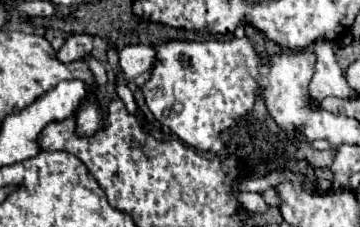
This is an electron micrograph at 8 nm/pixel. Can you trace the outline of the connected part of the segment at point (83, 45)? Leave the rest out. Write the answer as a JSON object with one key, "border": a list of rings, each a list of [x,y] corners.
{"border":[[[72,34],[66,38],[66,44],[58,50],[58,58],[62,62],[74,62],[80,60],[84,54],[92,52],[92,36],[90,34]]]}

